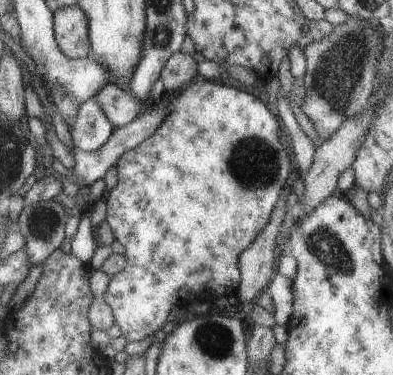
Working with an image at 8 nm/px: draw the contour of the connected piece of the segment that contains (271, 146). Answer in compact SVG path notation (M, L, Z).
M194 81L182 92L171 96L170 106L173 109L166 115L162 124L145 141L142 141L136 148L126 151L114 165L115 175L118 183L106 193L106 223L112 230L113 239L124 246L125 265L119 273L111 277L106 292L103 294L103 301L111 310L115 325L119 333L127 342L140 341L145 337L152 336L156 331L161 330L166 322L166 317L173 308L178 307L186 312L186 307L193 302L214 303L214 300L222 296L237 296L241 276L239 275L238 261L241 254L255 241L255 238L269 225L269 216L283 189L284 183L290 175L290 161L284 152L284 145L280 143L280 121L278 113L274 112L269 105L256 99L252 93L240 91L236 87L228 87L222 83L212 81Z

